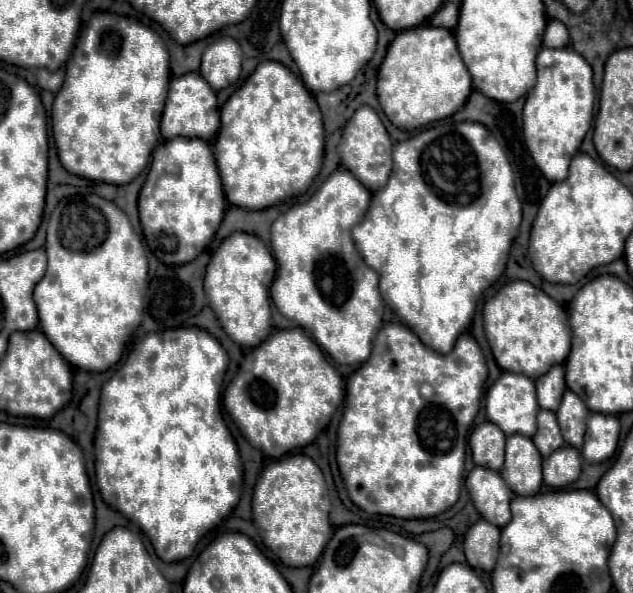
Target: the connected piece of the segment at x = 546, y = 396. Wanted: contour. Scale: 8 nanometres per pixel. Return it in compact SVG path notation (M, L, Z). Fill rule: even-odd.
M555 365L549 369L549 373L535 379L537 385L537 401L541 409L557 411L557 405L561 403L561 397L565 393L565 369L563 365Z

